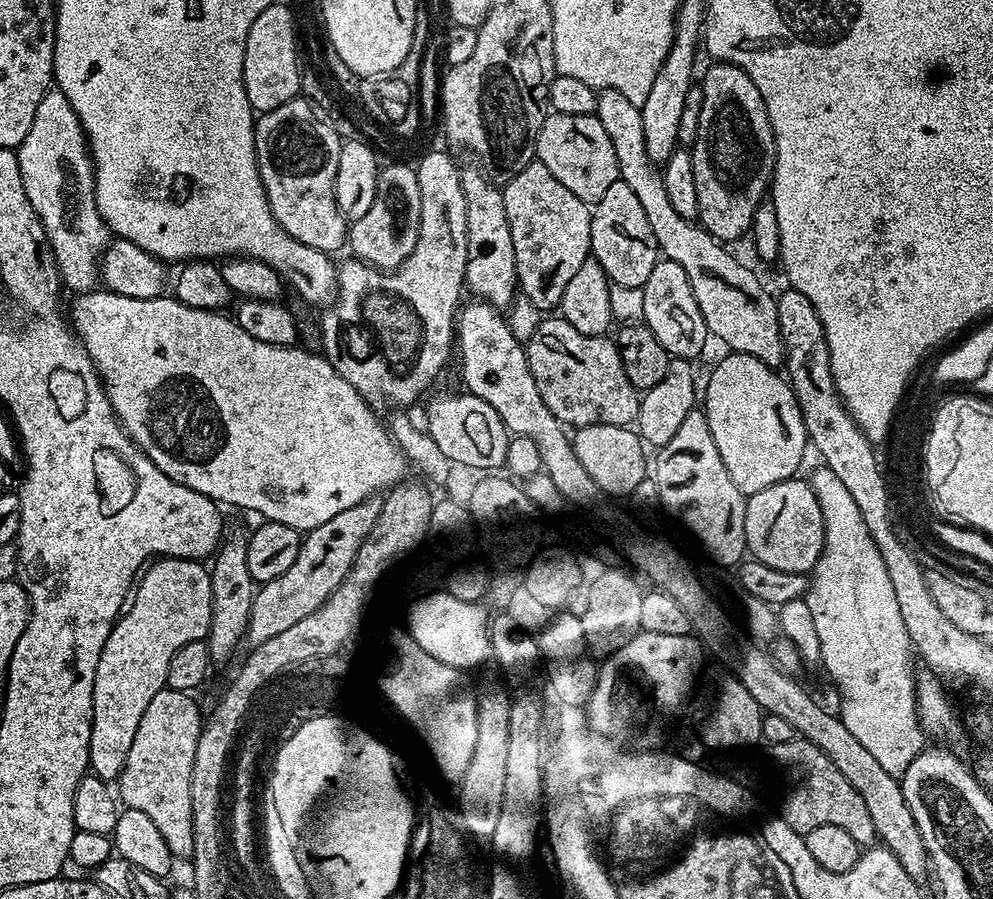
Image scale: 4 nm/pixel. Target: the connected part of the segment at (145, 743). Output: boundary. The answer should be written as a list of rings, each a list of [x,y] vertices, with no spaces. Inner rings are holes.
[[[167,686],[154,694],[150,706],[146,706],[146,714],[142,714],[142,722],[138,722],[138,734],[134,734],[130,754],[126,754],[126,762],[118,777],[118,796],[123,807],[142,810],[142,814],[158,826],[162,838],[166,838],[166,846],[170,846],[176,858],[191,857],[194,846],[190,778],[202,713],[192,699],[189,693]]]

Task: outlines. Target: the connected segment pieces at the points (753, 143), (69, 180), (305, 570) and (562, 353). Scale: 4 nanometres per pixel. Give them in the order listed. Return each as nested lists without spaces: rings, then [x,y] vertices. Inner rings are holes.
[[[712,62],[709,65],[704,72],[704,81],[698,84],[704,91],[704,97],[696,140],[690,145],[694,180],[698,186],[698,223],[716,240],[729,242],[739,236],[749,235],[754,210],[758,210],[758,206],[769,195],[772,175],[776,169],[776,135],[766,114],[766,102],[762,102],[758,86],[750,82],[750,74],[734,64]]]
[[[49,90],[38,102],[34,122],[15,153],[26,198],[30,198],[30,206],[34,206],[34,214],[46,230],[63,287],[73,288],[76,294],[93,291],[110,233],[96,205],[96,174],[84,127],[78,122],[74,106],[66,102],[66,94]],[[64,156],[72,156],[72,160],[64,160]]]
[[[369,498],[358,502],[356,506],[350,506],[350,510],[334,514],[329,521],[305,533],[298,556],[289,570],[257,587],[249,614],[247,641],[250,640],[250,644],[254,646],[260,644],[318,609],[343,582],[365,536],[372,530],[378,516],[380,500]]]
[[[563,318],[556,320],[541,319],[538,330],[526,342],[530,374],[534,374],[534,386],[538,386],[538,394],[542,394],[542,402],[560,419],[565,426],[581,424],[622,424],[631,425],[632,419],[642,412],[641,393],[630,382],[620,357],[620,345],[607,335],[591,336],[580,334],[570,322]]]

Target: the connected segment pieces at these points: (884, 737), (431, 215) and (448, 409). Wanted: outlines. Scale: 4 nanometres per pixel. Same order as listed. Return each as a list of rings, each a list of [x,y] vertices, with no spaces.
[[[820,466],[810,476],[810,483],[823,508],[824,518],[824,553],[816,564],[806,597],[818,626],[822,665],[840,691],[838,715],[846,730],[850,730],[850,734],[854,734],[854,738],[858,738],[858,742],[874,754],[874,758],[886,769],[886,774],[900,778],[926,747],[926,729],[916,703],[918,660],[914,655],[912,639],[906,630],[906,622],[902,622],[902,610],[898,608],[890,570],[872,537],[869,521],[864,518],[862,510],[858,510],[858,502],[854,502],[853,495],[846,490],[838,474],[826,466]]]
[[[428,152],[421,158],[420,164],[415,165],[416,177],[418,178],[418,190],[422,190],[422,222],[420,223],[420,233],[418,234],[418,242],[414,246],[414,250],[410,254],[410,258],[406,258],[406,262],[402,262],[397,268],[391,270],[381,270],[375,268],[373,264],[366,264],[362,260],[348,258],[343,265],[339,265],[336,274],[336,295],[334,303],[323,309],[324,317],[320,320],[320,336],[324,339],[323,355],[328,357],[328,361],[334,366],[334,370],[338,370],[338,374],[342,374],[342,378],[346,378],[346,382],[350,382],[350,386],[354,386],[354,390],[358,390],[358,394],[367,404],[371,404],[377,410],[404,410],[412,404],[431,384],[432,379],[439,374],[444,368],[444,363],[448,360],[448,355],[454,352],[454,329],[456,327],[456,318],[458,309],[461,307],[460,291],[465,291],[466,285],[466,262],[468,261],[468,235],[466,234],[466,206],[468,199],[466,194],[462,194],[462,182],[460,181],[460,168],[450,157],[444,152]]]
[[[467,390],[459,391],[444,392],[429,402],[426,429],[430,438],[456,466],[465,464],[468,468],[492,470],[495,469],[492,468],[495,464],[503,465],[508,459],[510,433],[502,422],[498,410],[494,410],[490,402],[473,396]]]

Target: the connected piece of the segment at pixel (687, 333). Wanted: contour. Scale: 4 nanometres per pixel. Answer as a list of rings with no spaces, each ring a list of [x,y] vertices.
[[[657,260],[652,276],[646,278],[643,286],[646,306],[643,323],[662,342],[672,358],[696,358],[700,347],[710,340],[710,333],[704,317],[700,314],[698,302],[692,298],[690,278],[684,274],[682,266],[673,260]]]

